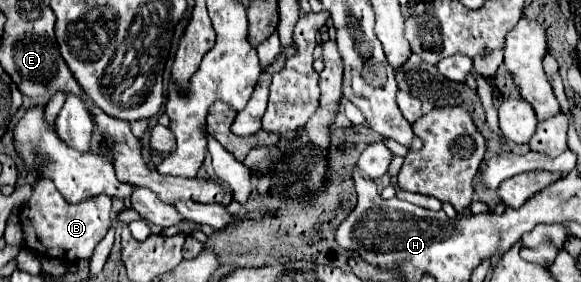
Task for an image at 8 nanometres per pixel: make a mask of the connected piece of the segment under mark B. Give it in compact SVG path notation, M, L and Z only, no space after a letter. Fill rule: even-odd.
M46 177L36 179L32 189L34 189L32 197L20 209L24 247L32 249L32 251L40 251L40 255L58 257L64 261L68 261L72 257L72 263L90 259L94 247L100 243L100 239L106 235L106 231L110 229L110 223L112 223L110 197L102 193L96 197L88 197L80 205L68 205L62 199L62 195L54 189L52 181L48 181Z

